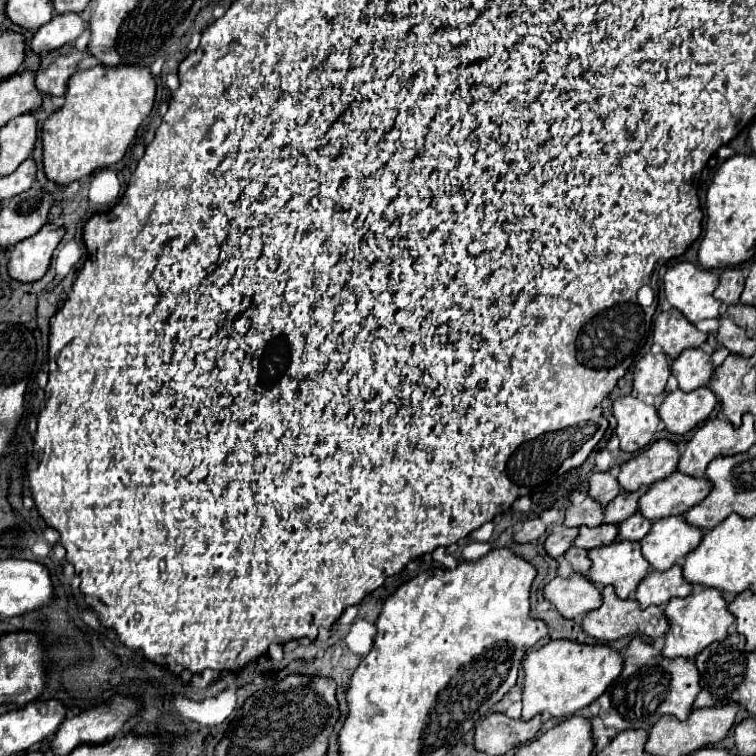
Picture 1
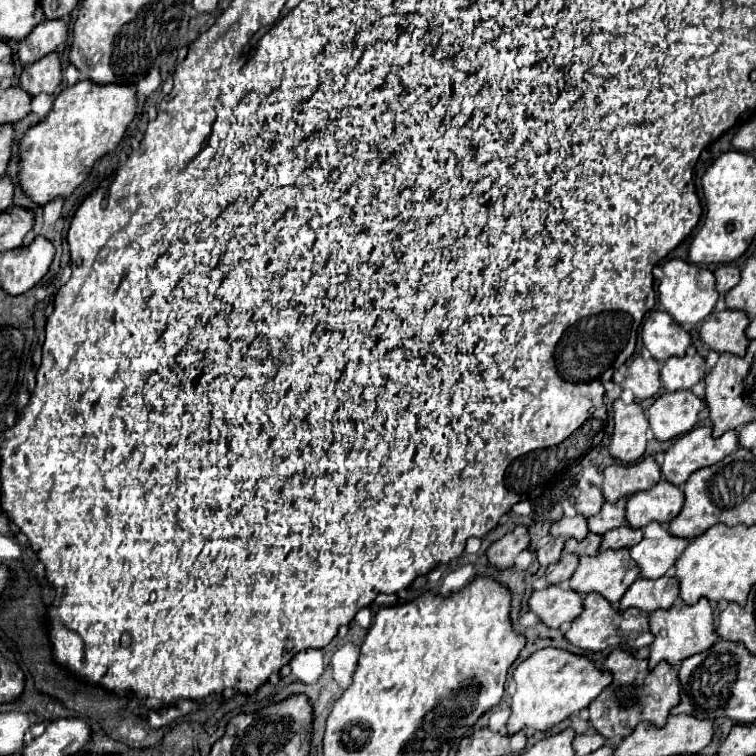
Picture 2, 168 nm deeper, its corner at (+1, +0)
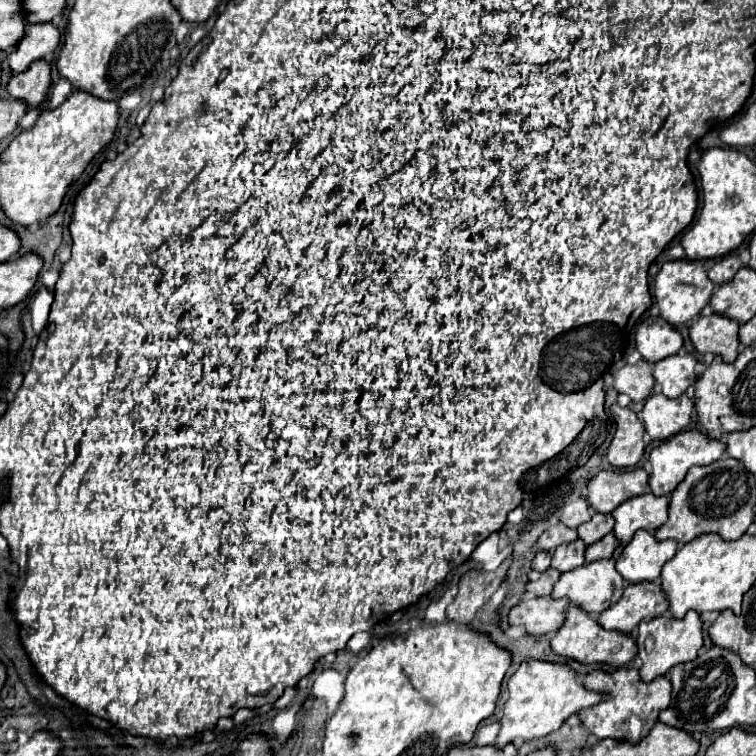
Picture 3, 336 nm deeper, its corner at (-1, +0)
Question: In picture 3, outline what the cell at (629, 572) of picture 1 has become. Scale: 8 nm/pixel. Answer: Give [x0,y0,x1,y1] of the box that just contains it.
[552,558,628,616]

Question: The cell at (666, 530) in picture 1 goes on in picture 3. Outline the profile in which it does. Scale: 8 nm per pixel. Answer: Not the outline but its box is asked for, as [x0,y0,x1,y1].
[616,530,678,582]

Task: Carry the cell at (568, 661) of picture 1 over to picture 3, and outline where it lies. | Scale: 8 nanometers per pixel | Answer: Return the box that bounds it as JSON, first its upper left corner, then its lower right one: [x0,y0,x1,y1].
[496,660,606,748]

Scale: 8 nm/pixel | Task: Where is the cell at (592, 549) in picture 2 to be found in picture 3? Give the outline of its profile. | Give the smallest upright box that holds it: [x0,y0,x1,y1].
[552,540,586,572]

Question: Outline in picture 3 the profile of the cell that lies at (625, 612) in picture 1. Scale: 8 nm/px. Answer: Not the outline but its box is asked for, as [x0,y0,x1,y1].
[552,604,638,666]

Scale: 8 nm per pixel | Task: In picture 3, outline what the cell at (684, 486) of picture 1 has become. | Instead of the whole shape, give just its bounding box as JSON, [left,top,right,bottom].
[612,492,668,548]

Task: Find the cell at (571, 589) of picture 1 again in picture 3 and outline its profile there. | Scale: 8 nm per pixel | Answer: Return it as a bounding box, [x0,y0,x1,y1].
[508,596,570,634]

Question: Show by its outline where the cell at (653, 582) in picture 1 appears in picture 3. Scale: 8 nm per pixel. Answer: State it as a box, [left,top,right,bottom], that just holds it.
[598,582,668,632]

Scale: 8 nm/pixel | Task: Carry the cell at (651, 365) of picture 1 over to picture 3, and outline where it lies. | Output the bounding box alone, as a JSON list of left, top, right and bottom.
[614,360,654,402]

